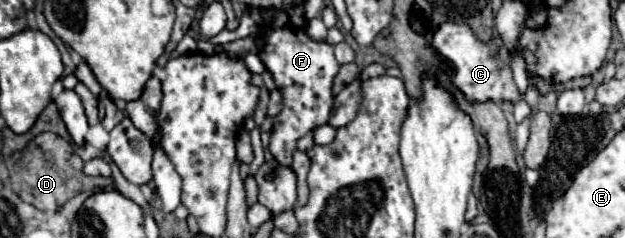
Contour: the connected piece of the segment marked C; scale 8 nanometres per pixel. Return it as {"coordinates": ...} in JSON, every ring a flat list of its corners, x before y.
{"coordinates":[[443,24,435,36,433,36,433,48,441,54,441,58,451,66,453,70,453,84,473,102,481,100,509,100,517,102,521,98,513,76,509,68,509,52,503,48,503,44,495,38,491,44,479,42,469,26,463,24]]}

